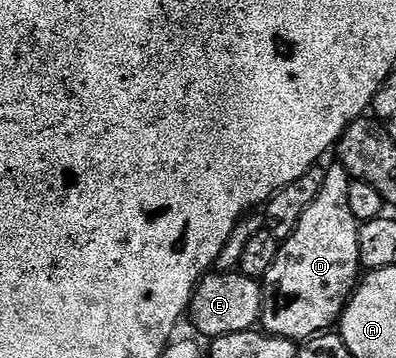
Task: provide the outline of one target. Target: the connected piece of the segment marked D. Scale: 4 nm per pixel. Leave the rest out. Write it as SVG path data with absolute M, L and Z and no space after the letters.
M341 165L326 167L324 189L304 209L300 225L292 237L281 240L278 260L260 281L262 318L260 327L267 335L279 335L295 341L309 341L331 330L339 322L350 296L359 282L362 258L358 240L358 219L348 209L350 175Z

